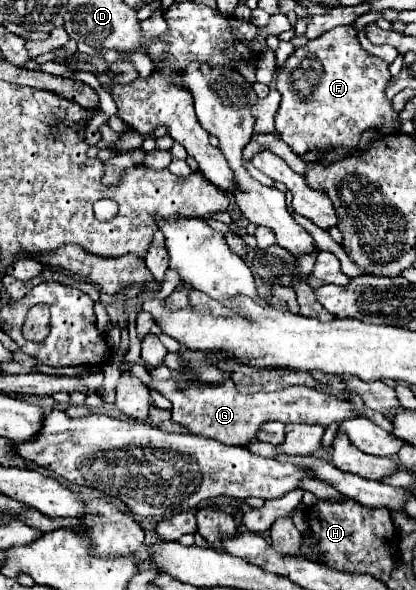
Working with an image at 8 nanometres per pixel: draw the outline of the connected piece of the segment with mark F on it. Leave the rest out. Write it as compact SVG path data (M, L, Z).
M340 26L332 32L324 32L320 38L310 40L306 46L296 48L288 60L284 62L284 68L278 68L276 76L276 90L282 94L280 108L276 112L276 132L280 138L292 148L294 154L306 154L314 148L356 148L358 140L364 130L368 128L382 128L382 134L394 132L392 124L398 118L398 112L392 108L392 104L386 100L384 90L390 80L388 62L382 58L376 58L368 54L358 38L354 26Z

